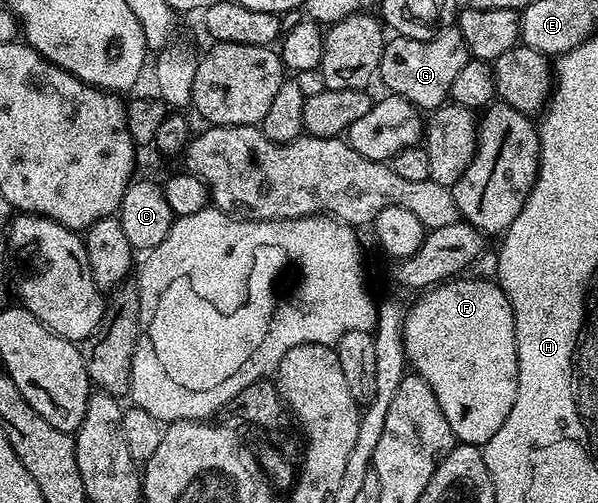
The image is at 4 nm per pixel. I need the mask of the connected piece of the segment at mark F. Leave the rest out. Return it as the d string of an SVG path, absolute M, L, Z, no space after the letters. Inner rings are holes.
M459 277L454 281L448 281L446 283L438 284L430 289L424 290L423 295L416 301L412 307L406 308L403 317L403 354L406 362L409 364L410 370L414 374L420 375L422 379L429 385L429 389L433 389L433 393L437 397L437 405L441 405L441 413L445 413L445 421L449 421L449 429L453 432L459 443L473 443L476 445L482 445L489 441L489 437L493 437L493 433L497 433L497 429L501 429L501 425L505 421L505 417L509 417L509 409L513 409L513 401L517 401L517 385L519 384L519 358L517 357L517 341L515 340L515 310L509 305L509 297L505 297L505 293L500 289L498 282L492 281L491 283L487 279L463 279L467 277Z

